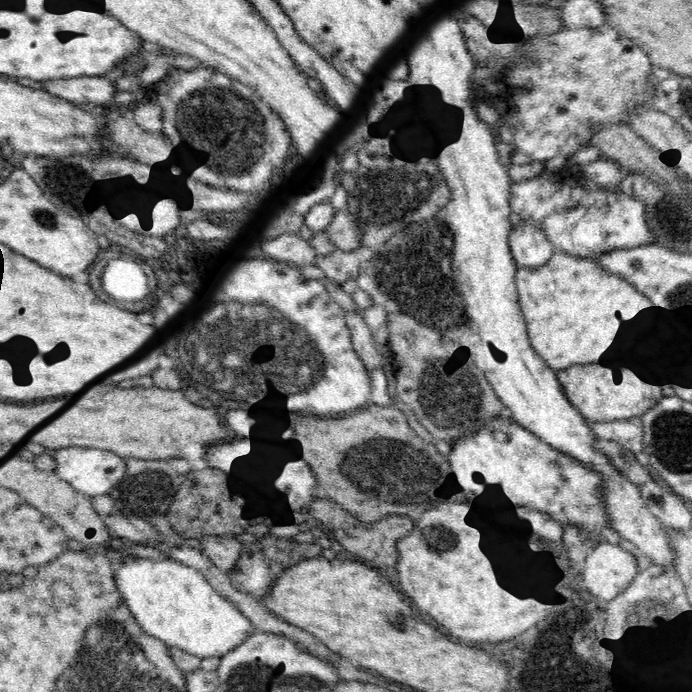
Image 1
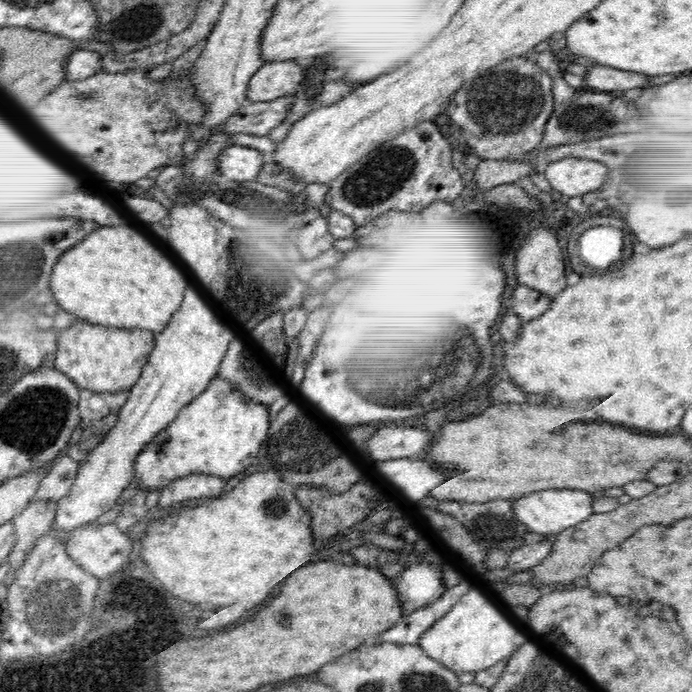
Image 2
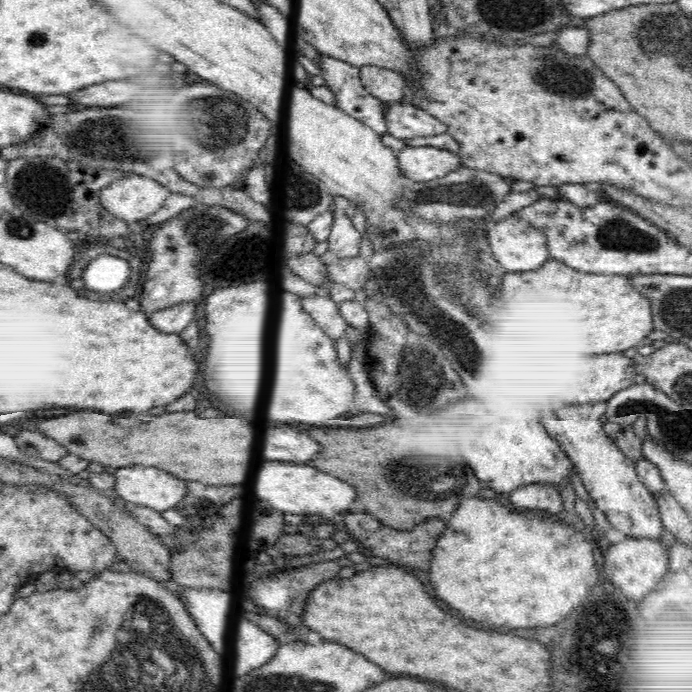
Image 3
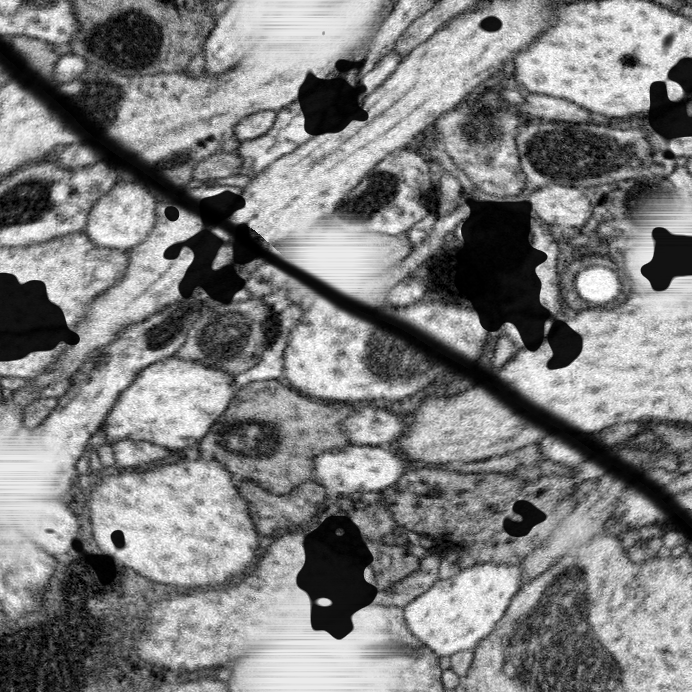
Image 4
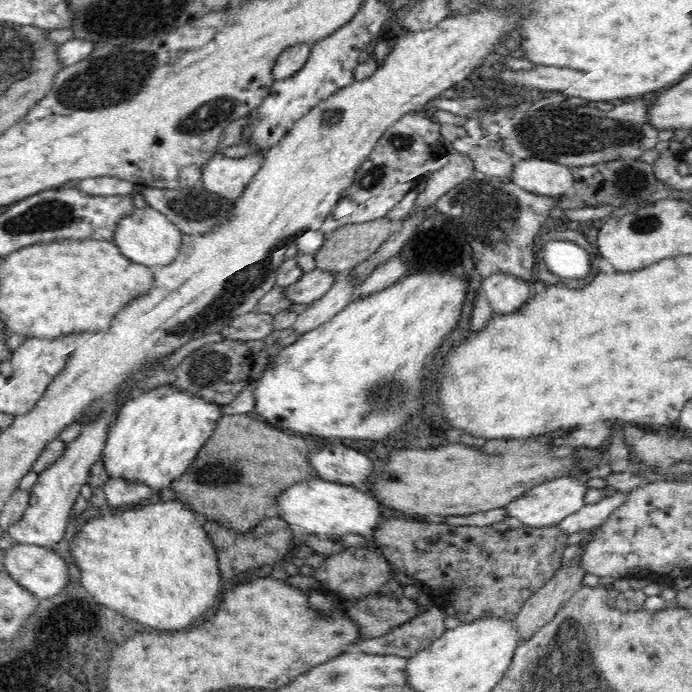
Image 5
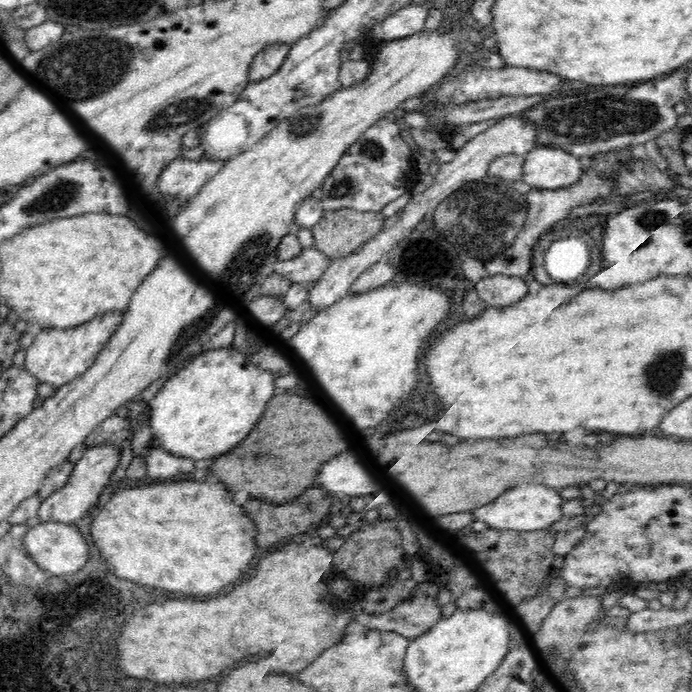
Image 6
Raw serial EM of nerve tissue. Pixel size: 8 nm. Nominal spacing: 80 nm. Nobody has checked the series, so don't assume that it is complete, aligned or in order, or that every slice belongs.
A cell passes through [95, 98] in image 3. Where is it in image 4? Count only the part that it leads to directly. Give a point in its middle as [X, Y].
[546, 107]

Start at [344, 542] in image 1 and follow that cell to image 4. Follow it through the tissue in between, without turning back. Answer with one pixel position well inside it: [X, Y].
[268, 510]

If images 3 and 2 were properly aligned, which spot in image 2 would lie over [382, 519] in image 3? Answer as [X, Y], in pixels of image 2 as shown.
[343, 482]

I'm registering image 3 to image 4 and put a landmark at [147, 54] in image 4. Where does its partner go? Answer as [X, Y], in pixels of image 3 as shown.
[493, 14]

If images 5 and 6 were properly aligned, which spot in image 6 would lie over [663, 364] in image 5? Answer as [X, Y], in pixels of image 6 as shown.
[647, 376]

